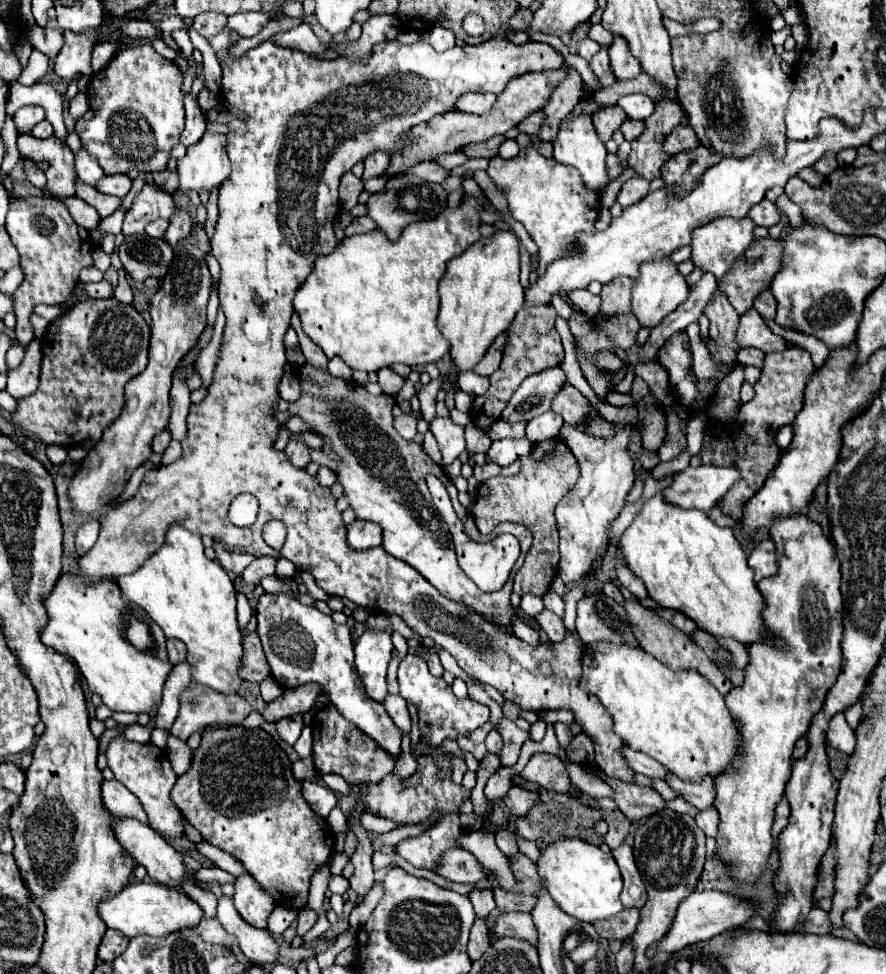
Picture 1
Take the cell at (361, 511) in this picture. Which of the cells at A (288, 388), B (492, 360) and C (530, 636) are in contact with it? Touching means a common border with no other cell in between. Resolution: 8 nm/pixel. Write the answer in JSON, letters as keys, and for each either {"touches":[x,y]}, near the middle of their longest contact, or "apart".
{"A":{"touches":[299,385]},"B":"apart","C":{"touches":[510,620]}}

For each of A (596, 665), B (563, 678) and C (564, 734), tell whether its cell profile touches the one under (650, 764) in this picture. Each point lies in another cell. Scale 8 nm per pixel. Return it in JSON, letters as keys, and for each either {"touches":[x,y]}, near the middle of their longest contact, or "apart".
{"A":{"touches":[647,755]},"B":{"touches":[624,760]},"C":"apart"}

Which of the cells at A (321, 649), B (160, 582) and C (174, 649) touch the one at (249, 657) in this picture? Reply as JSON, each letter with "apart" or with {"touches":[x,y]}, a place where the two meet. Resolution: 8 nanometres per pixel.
{"A":{"touches":[263,652]},"B":{"touches":[240,660]},"C":"apart"}

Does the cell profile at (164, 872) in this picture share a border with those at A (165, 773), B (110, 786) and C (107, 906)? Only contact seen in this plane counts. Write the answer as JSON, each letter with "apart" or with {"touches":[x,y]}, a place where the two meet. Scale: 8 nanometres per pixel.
{"A":{"touches":[156,831]},"B":{"touches":[128,816]},"C":{"touches":[165,885]}}

